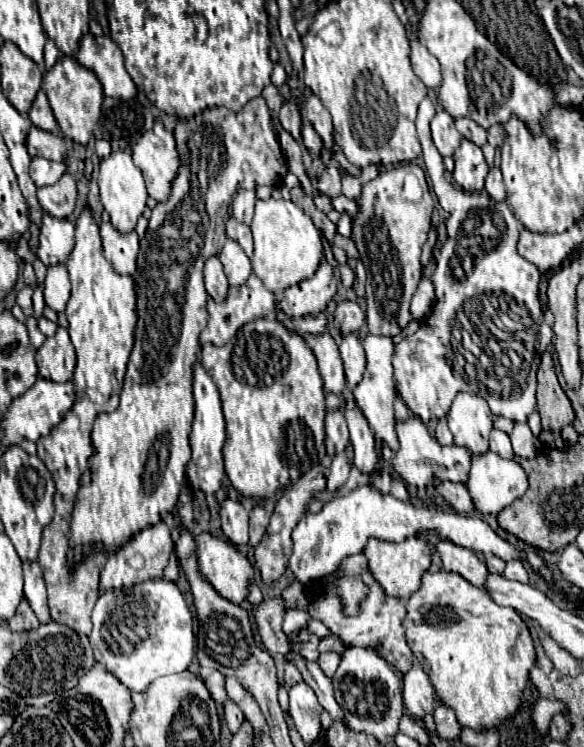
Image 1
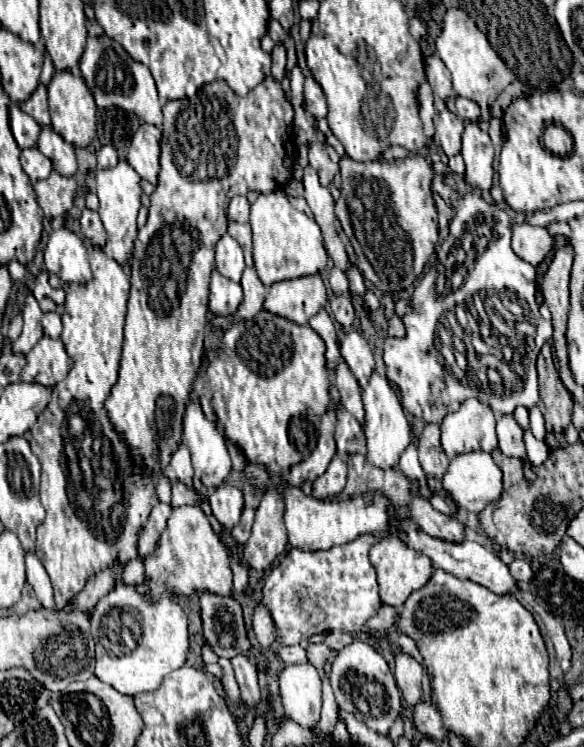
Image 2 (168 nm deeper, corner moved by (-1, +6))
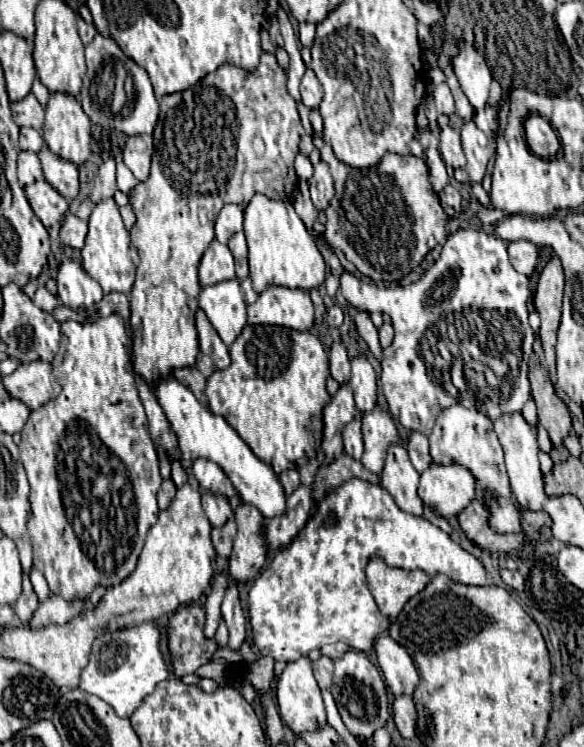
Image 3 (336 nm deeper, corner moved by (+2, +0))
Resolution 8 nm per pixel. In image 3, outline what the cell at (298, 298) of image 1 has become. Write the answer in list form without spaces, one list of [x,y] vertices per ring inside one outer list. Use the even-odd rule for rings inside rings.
[[[269,286],[257,302],[247,306],[249,324],[271,324],[293,330],[313,328],[313,302],[307,290]]]

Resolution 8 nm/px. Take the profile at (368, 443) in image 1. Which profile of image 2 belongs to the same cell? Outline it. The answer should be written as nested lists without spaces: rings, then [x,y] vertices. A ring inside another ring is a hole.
[[[340,360],[334,370],[334,384],[340,390],[342,406],[350,414],[356,414],[356,420],[362,424],[364,422],[364,408],[362,408],[362,398],[360,398],[360,386],[344,360]]]

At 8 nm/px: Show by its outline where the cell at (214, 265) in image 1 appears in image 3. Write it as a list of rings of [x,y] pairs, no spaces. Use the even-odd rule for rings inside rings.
[[[237,280],[205,286],[199,294],[199,308],[207,314],[221,340],[229,346],[247,324],[243,292]]]

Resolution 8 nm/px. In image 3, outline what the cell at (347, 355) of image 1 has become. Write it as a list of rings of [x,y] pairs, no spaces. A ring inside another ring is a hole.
[[[357,354],[351,358],[351,380],[349,386],[355,396],[355,406],[361,412],[369,412],[377,402],[377,386],[375,386],[375,372],[373,366],[367,362],[363,354]]]

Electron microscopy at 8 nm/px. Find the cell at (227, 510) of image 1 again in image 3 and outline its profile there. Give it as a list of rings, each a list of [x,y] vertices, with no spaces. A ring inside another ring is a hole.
[[[203,492],[201,500],[203,500],[203,510],[205,510],[211,526],[221,528],[233,516],[233,508],[229,506],[229,502],[227,502],[225,496]]]

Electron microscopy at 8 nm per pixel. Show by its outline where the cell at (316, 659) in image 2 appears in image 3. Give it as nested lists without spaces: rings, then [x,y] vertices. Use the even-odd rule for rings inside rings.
[[[321,656],[319,660],[313,662],[313,672],[319,682],[319,688],[329,688],[331,686],[331,676],[333,676],[333,662],[327,656]]]

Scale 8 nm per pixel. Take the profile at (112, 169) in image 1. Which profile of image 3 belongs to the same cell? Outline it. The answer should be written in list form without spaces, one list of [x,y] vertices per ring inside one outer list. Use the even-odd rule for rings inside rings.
[[[105,198],[99,204],[95,204],[93,214],[89,218],[89,234],[85,240],[85,248],[81,250],[81,256],[83,256],[85,272],[101,284],[105,294],[109,294],[109,292],[129,294],[131,292],[131,286],[135,282],[135,270],[139,264],[139,256],[129,240],[129,232],[127,232],[123,218],[119,214],[119,206],[115,204],[113,198]]]

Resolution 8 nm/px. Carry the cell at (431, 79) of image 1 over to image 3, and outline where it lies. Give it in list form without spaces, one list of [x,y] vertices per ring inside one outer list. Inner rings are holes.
[[[445,82],[435,86],[433,98],[435,98],[435,108],[437,108],[439,114],[453,114],[455,112],[453,96],[451,96],[451,90],[449,90],[449,86]]]

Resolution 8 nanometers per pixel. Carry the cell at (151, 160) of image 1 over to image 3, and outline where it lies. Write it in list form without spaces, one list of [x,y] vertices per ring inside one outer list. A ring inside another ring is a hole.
[[[139,134],[139,136],[127,138],[127,144],[123,148],[123,162],[141,182],[149,178],[151,154],[153,154],[153,136]]]

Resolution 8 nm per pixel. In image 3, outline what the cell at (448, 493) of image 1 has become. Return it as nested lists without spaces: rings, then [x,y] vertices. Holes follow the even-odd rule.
[[[413,432],[409,436],[409,444],[407,444],[407,450],[409,450],[409,458],[411,458],[411,464],[415,466],[417,472],[425,472],[425,468],[429,468],[433,464],[431,456],[429,456],[429,438],[421,432]]]

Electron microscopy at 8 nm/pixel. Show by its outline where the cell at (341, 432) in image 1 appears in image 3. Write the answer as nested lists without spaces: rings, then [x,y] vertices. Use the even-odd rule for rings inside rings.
[[[359,416],[353,418],[345,426],[343,444],[345,444],[345,452],[349,456],[353,456],[355,460],[361,460],[361,454],[363,454],[363,438],[361,438],[361,420],[359,420]]]

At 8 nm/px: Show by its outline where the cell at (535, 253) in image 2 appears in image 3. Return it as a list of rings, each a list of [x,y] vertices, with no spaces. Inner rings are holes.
[[[517,240],[517,242],[509,242],[509,260],[511,260],[511,266],[525,274],[525,276],[531,276],[535,266],[537,266],[537,256],[539,256],[539,250],[533,242],[527,242],[527,240]]]

